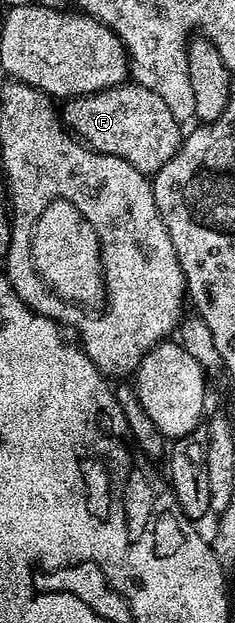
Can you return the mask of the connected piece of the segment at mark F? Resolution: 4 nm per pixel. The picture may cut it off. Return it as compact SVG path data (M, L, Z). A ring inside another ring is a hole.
M124 82L118 84L116 88L106 88L88 96L68 99L64 104L67 105L64 108L62 105L61 112L65 117L66 127L88 148L92 148L95 152L113 154L117 158L125 158L125 162L129 162L129 166L137 166L137 170L142 172L148 174L159 172L161 166L165 166L165 162L173 159L177 150L183 145L184 129L179 129L182 128L181 122L177 118L173 118L173 110L169 110L169 106L165 106L165 98L153 94L153 90L140 84Z

